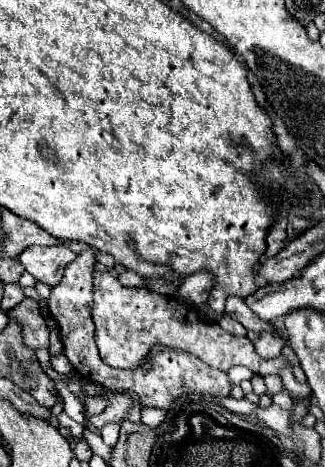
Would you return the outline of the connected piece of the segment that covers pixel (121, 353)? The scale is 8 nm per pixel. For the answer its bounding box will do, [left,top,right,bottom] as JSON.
[93,272,289,376]

